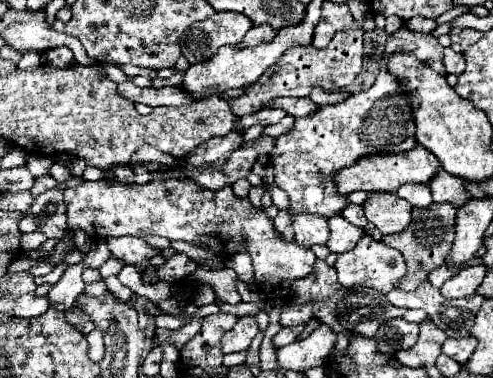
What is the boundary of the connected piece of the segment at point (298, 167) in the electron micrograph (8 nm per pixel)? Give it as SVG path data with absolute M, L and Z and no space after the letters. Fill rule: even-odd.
M402 26L388 36L386 50L380 60L380 74L370 90L354 94L342 104L324 106L312 116L296 118L294 128L276 138L276 144L270 152L274 182L278 188L288 192L292 204L288 212L280 210L278 216L272 220L282 238L292 240L294 212L310 212L332 218L346 208L346 196L340 196L334 186L334 174L338 170L354 164L354 160L366 154L398 154L412 150L418 144L414 138L416 126L408 106L408 96L402 92L398 80L386 72L386 62L398 50L416 56L424 64L432 66L436 72L444 72L444 46L440 46L438 38L432 34L412 32Z

